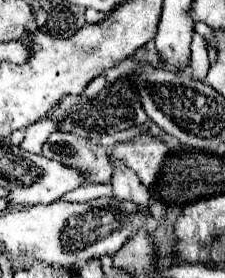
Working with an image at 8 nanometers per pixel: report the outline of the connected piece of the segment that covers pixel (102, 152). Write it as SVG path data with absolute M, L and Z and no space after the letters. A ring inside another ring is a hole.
M63 134L55 140L57 146L49 146L49 140L43 144L43 154L47 158L53 158L65 166L73 166L75 170L81 170L85 174L85 182L87 184L111 184L111 174L113 174L113 166L107 160L107 150L87 138L79 138L73 134Z

